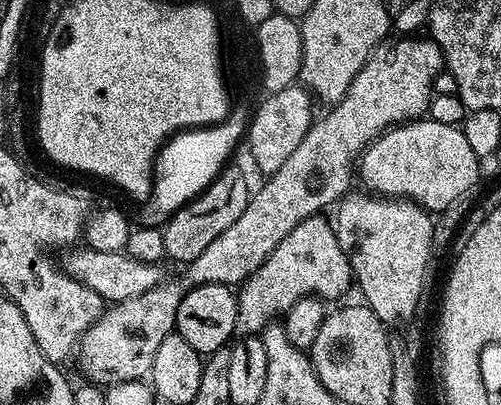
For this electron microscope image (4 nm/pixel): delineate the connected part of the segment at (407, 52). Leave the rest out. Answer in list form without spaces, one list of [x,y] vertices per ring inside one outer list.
[[[424,37],[424,39],[399,39],[392,45],[388,51],[384,49],[376,49],[369,58],[365,61],[365,65],[361,69],[361,73],[357,73],[357,77],[353,79],[349,85],[349,89],[345,93],[345,97],[339,102],[334,104],[330,108],[331,111],[323,120],[321,118],[318,121],[313,122],[308,132],[305,133],[304,139],[297,149],[293,150],[293,153],[286,158],[285,163],[281,169],[277,169],[276,172],[271,174],[266,181],[259,187],[259,192],[252,194],[247,200],[245,209],[241,213],[241,217],[237,217],[237,221],[233,221],[233,225],[229,225],[229,229],[225,229],[225,233],[220,233],[214,241],[205,249],[205,253],[201,253],[201,257],[197,257],[191,263],[186,264],[182,268],[183,275],[179,275],[176,279],[168,278],[166,281],[159,283],[153,289],[149,289],[149,293],[141,293],[141,297],[129,297],[129,301],[121,301],[120,303],[112,303],[104,310],[102,317],[93,324],[86,333],[84,333],[82,340],[77,348],[78,358],[83,358],[83,375],[88,384],[91,385],[110,385],[113,383],[124,383],[125,381],[133,381],[138,379],[140,381],[146,380],[151,373],[151,366],[153,365],[153,357],[157,354],[157,349],[161,346],[161,341],[165,341],[165,337],[169,337],[175,331],[175,322],[177,321],[177,309],[181,305],[181,301],[186,297],[189,291],[192,291],[195,287],[200,287],[206,283],[220,283],[226,287],[234,288],[236,285],[242,285],[253,273],[257,273],[257,269],[261,269],[261,265],[269,257],[269,253],[273,253],[273,249],[277,245],[281,245],[281,241],[285,241],[285,237],[289,237],[289,233],[293,233],[293,229],[297,229],[297,225],[301,221],[305,221],[311,215],[318,215],[326,212],[326,207],[334,208],[336,204],[340,202],[352,190],[351,187],[351,175],[356,174],[357,160],[366,151],[367,146],[373,142],[374,139],[378,139],[386,131],[391,130],[392,127],[401,123],[410,123],[413,119],[426,116],[428,114],[427,106],[431,103],[431,86],[435,83],[435,78],[438,77],[439,71],[444,70],[445,64],[443,61],[443,54],[438,45],[434,43],[430,38]]]

